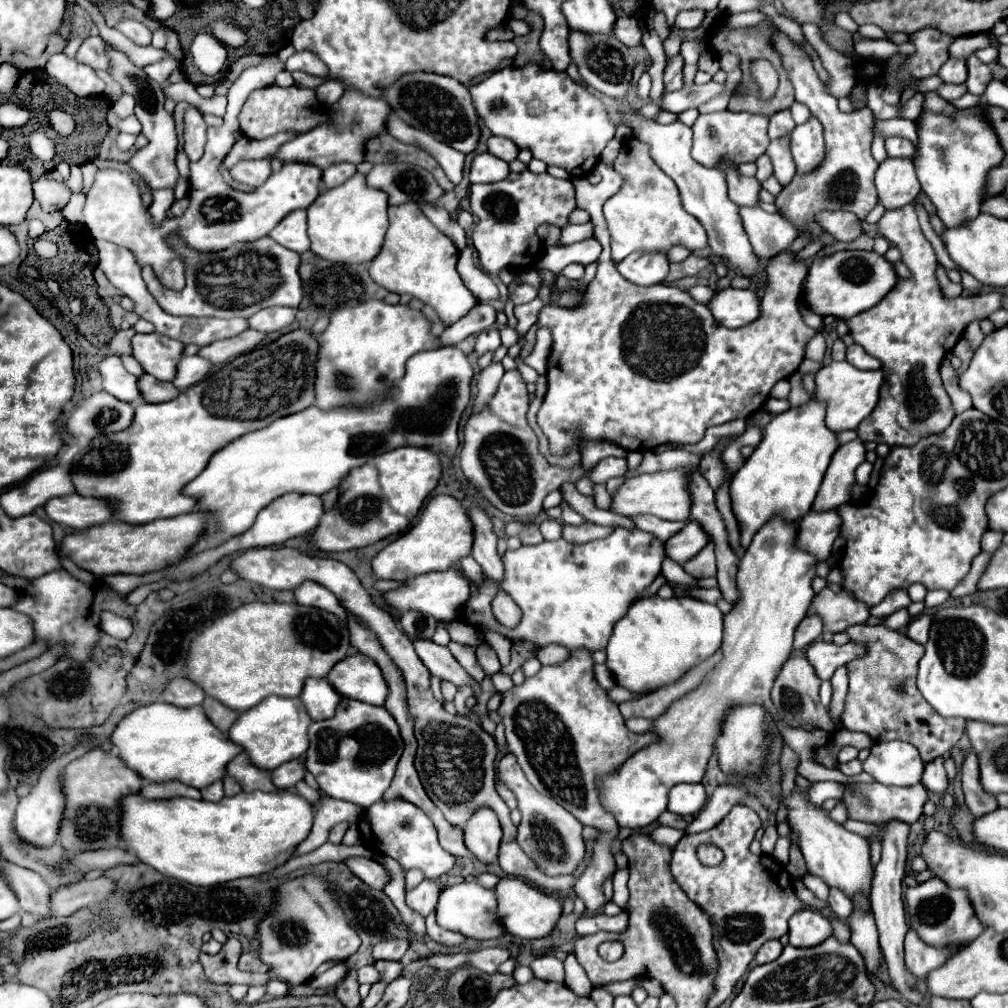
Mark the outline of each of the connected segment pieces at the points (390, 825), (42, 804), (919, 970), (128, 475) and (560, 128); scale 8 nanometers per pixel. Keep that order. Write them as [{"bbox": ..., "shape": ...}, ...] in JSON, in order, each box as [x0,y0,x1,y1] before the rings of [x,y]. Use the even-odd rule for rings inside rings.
[{"bbox":[358,797,456,879],"shape":[[[400,797],[388,799],[386,803],[374,803],[358,823],[358,829],[364,833],[364,839],[374,839],[382,853],[386,851],[384,855],[396,859],[404,867],[404,871],[420,869],[426,875],[426,879],[438,879],[440,875],[448,873],[456,863],[456,857],[440,847],[436,827],[428,819],[428,815],[414,803],[404,801]]]},{"bbox":[12,745,90,847],"shape":[[[78,745],[74,751],[66,753],[62,759],[50,763],[42,771],[40,781],[32,787],[32,791],[20,799],[20,803],[16,807],[16,817],[12,821],[14,831],[20,837],[20,841],[34,845],[34,847],[50,847],[56,841],[56,827],[60,825],[60,817],[62,817],[62,809],[64,809],[64,795],[60,789],[60,771],[64,765],[68,765],[78,755],[84,755],[86,751],[90,751],[90,745]]]},{"bbox":[904,931,960,979],"shape":[[[908,931],[904,949],[906,949],[906,967],[908,967],[908,971],[912,975],[916,975],[918,979],[924,979],[930,971],[940,967],[940,963],[944,963],[948,957],[952,957],[960,947],[956,947],[956,945],[932,947],[932,945],[926,945],[916,935],[916,931]]]},{"bbox":[70,329,316,525],"shape":[[[296,329],[266,347],[234,359],[232,363],[214,371],[214,375],[210,375],[208,379],[188,387],[168,403],[140,403],[128,429],[108,435],[96,435],[92,443],[78,453],[78,457],[84,457],[82,463],[72,463],[70,467],[70,477],[76,493],[82,497],[96,497],[108,501],[112,505],[114,519],[130,525],[144,525],[156,519],[192,513],[196,509],[196,501],[192,497],[184,497],[180,489],[202,473],[216,449],[224,447],[224,443],[238,439],[248,431],[262,429],[274,419],[298,413],[314,403],[314,363],[316,339],[310,335],[310,331]]]},{"bbox":[470,63,616,177],"shape":[[[530,63],[526,67],[504,67],[500,71],[494,71],[488,79],[476,83],[470,87],[472,101],[476,103],[478,115],[484,119],[484,123],[490,127],[494,135],[512,139],[520,149],[530,149],[532,155],[546,165],[556,165],[566,169],[570,175],[584,175],[588,177],[596,163],[600,161],[600,153],[608,145],[608,141],[614,137],[616,127],[608,121],[608,115],[604,111],[604,105],[598,97],[594,97],[586,87],[578,85],[568,77],[568,73],[558,71],[544,71],[536,63]]]}]

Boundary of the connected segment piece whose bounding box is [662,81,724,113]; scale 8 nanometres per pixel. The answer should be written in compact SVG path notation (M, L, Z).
M706 83L706 85L684 85L682 89L674 93L664 93L662 95L662 109L672 111L672 113L682 113L690 107L698 107L700 103L712 99L714 95L722 93L724 85L720 83Z

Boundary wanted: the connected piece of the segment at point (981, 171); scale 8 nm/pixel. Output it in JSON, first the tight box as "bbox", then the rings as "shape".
{"bbox":[914,107,1002,227],"shape":[[[980,107],[962,109],[954,117],[924,113],[918,123],[918,157],[914,159],[922,191],[930,197],[944,227],[962,227],[980,215],[986,173],[1002,161],[1002,147]]]}

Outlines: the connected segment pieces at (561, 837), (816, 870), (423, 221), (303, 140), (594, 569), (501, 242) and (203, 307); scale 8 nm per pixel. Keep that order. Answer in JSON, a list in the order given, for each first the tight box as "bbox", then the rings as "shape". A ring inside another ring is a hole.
[{"bbox":[496,753,586,877],"shape":[[[506,753],[506,757],[498,759],[496,769],[498,769],[498,779],[518,799],[518,811],[522,813],[522,821],[518,825],[518,837],[516,837],[518,845],[524,849],[526,855],[534,857],[540,871],[544,871],[546,875],[554,877],[554,875],[574,873],[586,855],[586,847],[584,847],[584,839],[582,839],[582,823],[574,815],[570,815],[564,807],[560,807],[554,799],[540,795],[528,783],[524,771],[520,769],[520,765],[512,753]]]},{"bbox":[780,789,874,899],"shape":[[[794,789],[792,797],[780,797],[780,803],[788,807],[788,823],[800,835],[800,851],[804,855],[810,875],[824,879],[828,887],[840,889],[848,899],[854,895],[870,897],[874,867],[870,863],[870,843],[868,839],[846,831],[842,825],[834,823],[822,807],[814,807],[802,789]]]},{"bbox":[370,203,478,325],"shape":[[[404,203],[388,207],[390,227],[384,239],[380,253],[370,263],[372,279],[386,291],[398,295],[412,295],[424,305],[436,309],[444,325],[452,325],[462,319],[472,307],[478,305],[478,299],[464,287],[458,271],[458,249],[448,237],[444,237],[422,213],[416,203]]]},{"bbox":[272,91,392,169],"shape":[[[346,91],[340,101],[336,101],[330,111],[326,113],[328,121],[314,127],[312,131],[306,131],[298,135],[294,141],[288,141],[286,145],[280,147],[280,151],[272,157],[278,157],[282,163],[286,161],[302,161],[302,163],[312,163],[318,165],[320,169],[348,161],[348,163],[362,163],[366,161],[366,143],[376,137],[386,133],[386,121],[392,115],[392,107],[384,99],[368,99],[366,95],[360,95],[358,91]]]},{"bbox":[460,529,664,651],"shape":[[[614,529],[608,537],[588,543],[568,543],[564,539],[544,541],[540,545],[522,545],[502,555],[504,579],[494,583],[482,579],[480,585],[470,581],[470,597],[460,617],[468,625],[496,631],[508,641],[528,641],[538,649],[562,645],[568,651],[588,649],[602,651],[612,635],[614,623],[626,615],[638,595],[660,575],[664,543],[644,531]],[[504,589],[522,609],[522,621],[514,629],[502,627],[492,615],[492,599]]]},{"bbox":[470,169,574,277],"shape":[[[526,169],[492,185],[472,185],[470,211],[476,217],[476,223],[470,231],[470,239],[478,251],[480,267],[494,277],[506,267],[532,269],[542,255],[542,241],[536,235],[536,229],[542,223],[566,227],[568,215],[574,209],[574,185],[566,179],[554,179],[548,173],[536,175]]]},{"bbox":[142,235,304,317],"shape":[[[166,235],[164,239],[168,243],[168,247],[172,247],[186,265],[186,287],[182,291],[170,291],[160,287],[160,282],[155,276],[150,266],[142,268],[142,279],[146,281],[148,291],[154,295],[154,299],[158,301],[158,305],[172,313],[172,315],[182,315],[178,311],[200,311],[202,315],[194,315],[194,317],[250,317],[256,311],[264,309],[264,307],[272,307],[272,305],[286,305],[286,307],[298,307],[304,291],[302,291],[302,277],[300,277],[300,255],[296,251],[290,251],[286,247],[280,247],[274,239],[270,237],[262,237],[250,243],[236,243],[228,249],[222,251],[214,251],[214,253],[200,253],[192,247],[188,247],[184,243],[184,239],[180,235]]]}]

